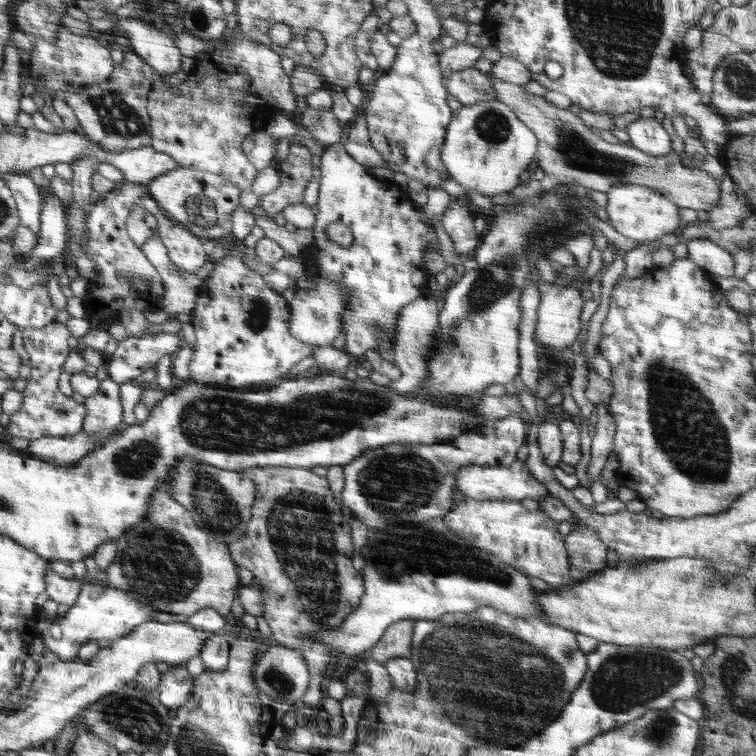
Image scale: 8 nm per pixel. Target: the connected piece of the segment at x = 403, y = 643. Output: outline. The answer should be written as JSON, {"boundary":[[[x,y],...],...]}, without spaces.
{"boundary":[[[402,619],[401,621],[393,622],[384,631],[380,641],[374,644],[367,656],[382,665],[394,658],[409,658],[413,630],[414,619]]]}

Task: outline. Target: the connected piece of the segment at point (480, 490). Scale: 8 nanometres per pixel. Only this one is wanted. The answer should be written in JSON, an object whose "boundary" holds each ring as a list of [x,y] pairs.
{"boundary":[[[518,460],[514,461],[510,466],[480,466],[472,464],[462,466],[458,470],[458,474],[455,475],[454,486],[459,499],[470,498],[480,502],[492,499],[521,502],[525,498],[540,501],[551,496],[550,491],[546,489],[546,485],[537,484],[533,481],[526,462]]]}

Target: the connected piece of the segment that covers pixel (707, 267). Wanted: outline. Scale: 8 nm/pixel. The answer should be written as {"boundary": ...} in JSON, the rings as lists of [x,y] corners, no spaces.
{"boundary":[[[690,239],[687,243],[688,259],[698,263],[710,277],[734,276],[734,259],[724,248],[706,239]]]}

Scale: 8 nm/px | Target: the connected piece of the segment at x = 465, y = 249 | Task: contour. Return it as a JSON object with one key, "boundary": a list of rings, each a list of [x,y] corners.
{"boundary":[[[456,200],[448,206],[448,210],[442,216],[444,230],[454,243],[456,254],[468,260],[475,248],[479,245],[480,235],[474,230],[474,220],[471,218],[469,209],[471,206],[463,201]]]}

